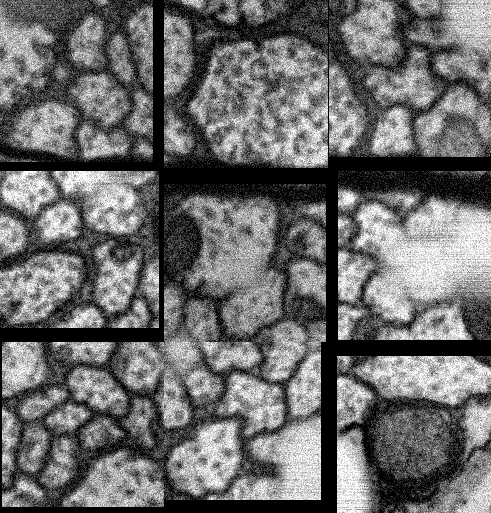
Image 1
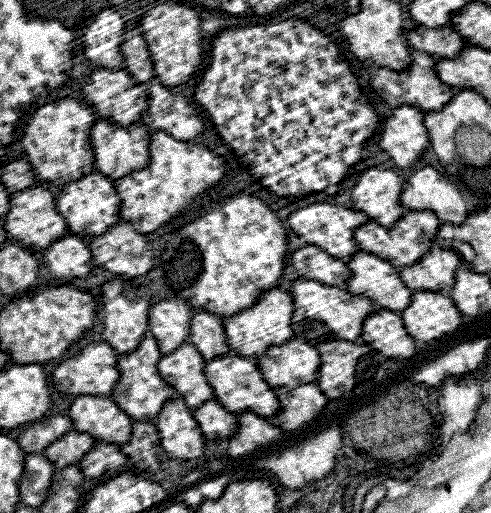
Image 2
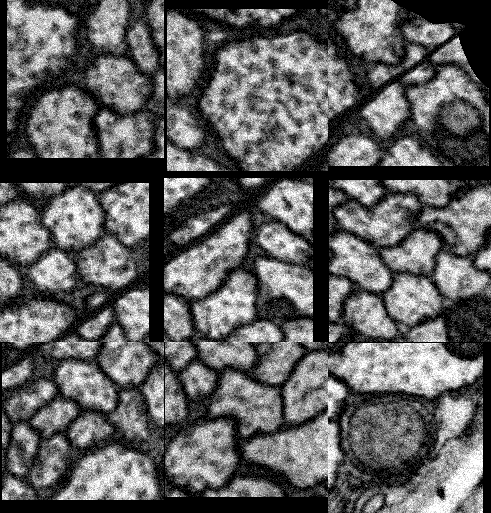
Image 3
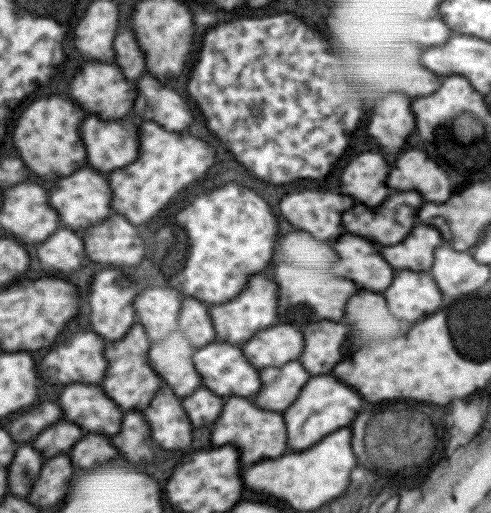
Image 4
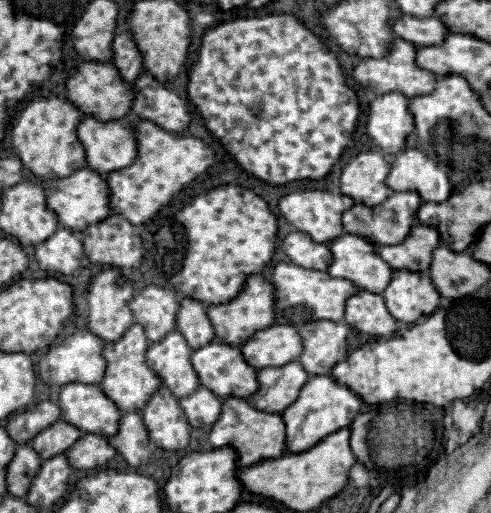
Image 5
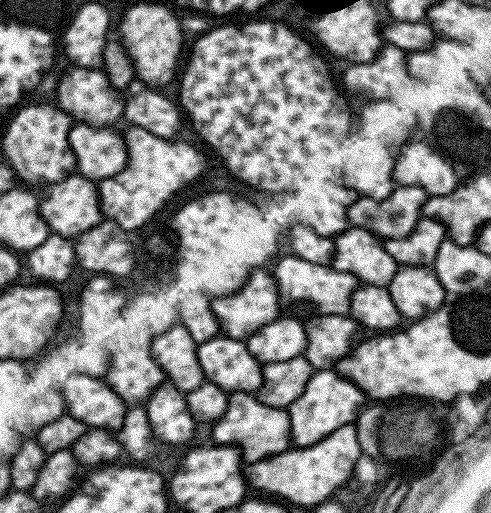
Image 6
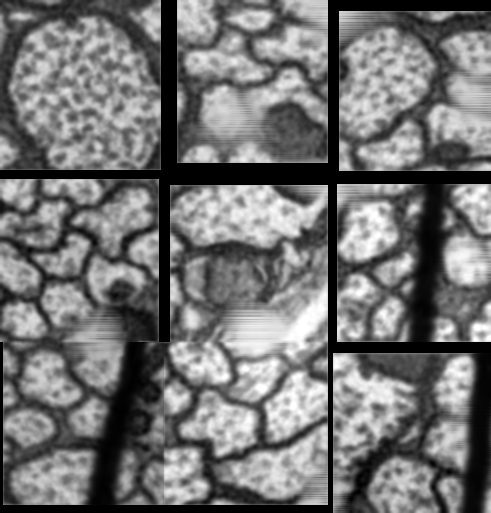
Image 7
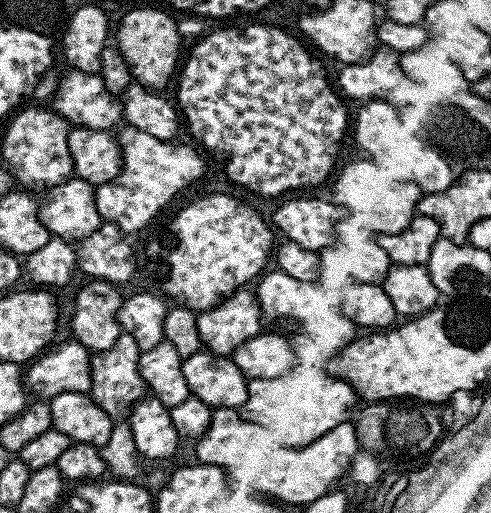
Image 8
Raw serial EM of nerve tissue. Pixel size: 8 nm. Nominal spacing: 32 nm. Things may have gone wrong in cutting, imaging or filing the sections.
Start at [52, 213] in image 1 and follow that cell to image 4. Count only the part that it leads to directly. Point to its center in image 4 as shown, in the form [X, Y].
[64, 252]

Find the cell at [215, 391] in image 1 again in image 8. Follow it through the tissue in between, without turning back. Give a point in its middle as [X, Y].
[192, 419]

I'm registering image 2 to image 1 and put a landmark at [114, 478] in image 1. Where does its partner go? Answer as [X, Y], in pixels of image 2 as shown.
[118, 504]

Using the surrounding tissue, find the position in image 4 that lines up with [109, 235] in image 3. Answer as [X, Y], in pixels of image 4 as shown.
[118, 214]

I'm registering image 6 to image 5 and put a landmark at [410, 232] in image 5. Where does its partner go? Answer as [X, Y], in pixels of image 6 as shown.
[417, 226]

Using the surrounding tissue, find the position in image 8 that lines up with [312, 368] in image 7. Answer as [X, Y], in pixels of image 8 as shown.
[331, 368]

